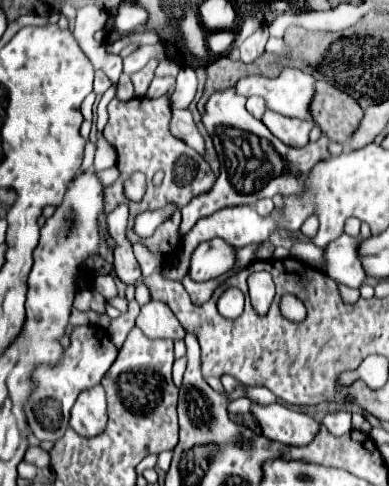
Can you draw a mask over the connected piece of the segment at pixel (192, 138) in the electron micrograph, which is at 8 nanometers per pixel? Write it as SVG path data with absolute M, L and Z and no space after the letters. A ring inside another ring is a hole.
M189 109L183 111L173 111L173 119L171 119L171 133L173 137L185 141L191 149L195 149L199 155L205 153L205 145L203 145L203 137L197 131L193 117L189 113Z

